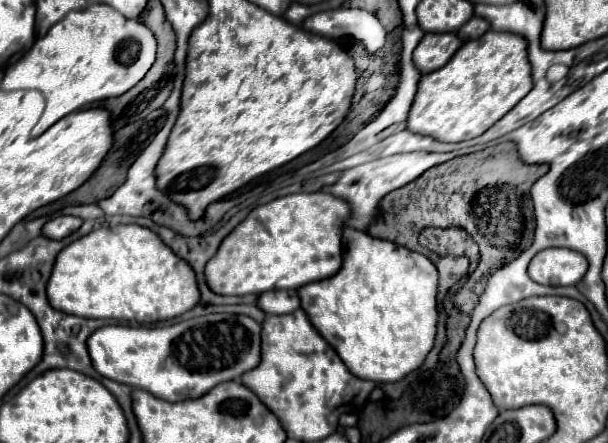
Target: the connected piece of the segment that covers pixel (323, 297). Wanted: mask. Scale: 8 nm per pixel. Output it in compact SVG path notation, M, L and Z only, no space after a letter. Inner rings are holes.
M345 228L341 234L343 262L333 278L311 282L299 288L301 306L311 324L335 348L351 374L371 382L397 382L415 368L419 368L435 342L437 324L437 272L431 260L423 254L411 252L389 240L373 238L367 232Z

